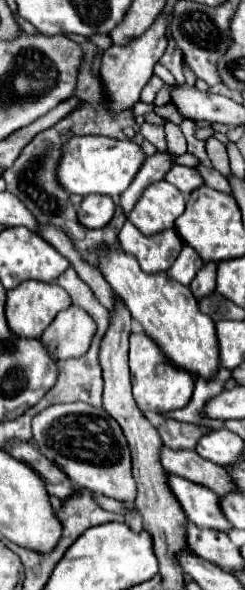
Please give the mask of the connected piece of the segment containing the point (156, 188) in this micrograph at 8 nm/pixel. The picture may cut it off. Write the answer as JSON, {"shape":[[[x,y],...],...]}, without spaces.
{"shape":[[[161,180],[143,192],[137,206],[131,210],[129,220],[145,236],[151,236],[167,228],[173,228],[175,218],[181,216],[183,210],[185,210],[185,196],[169,182]]]}

